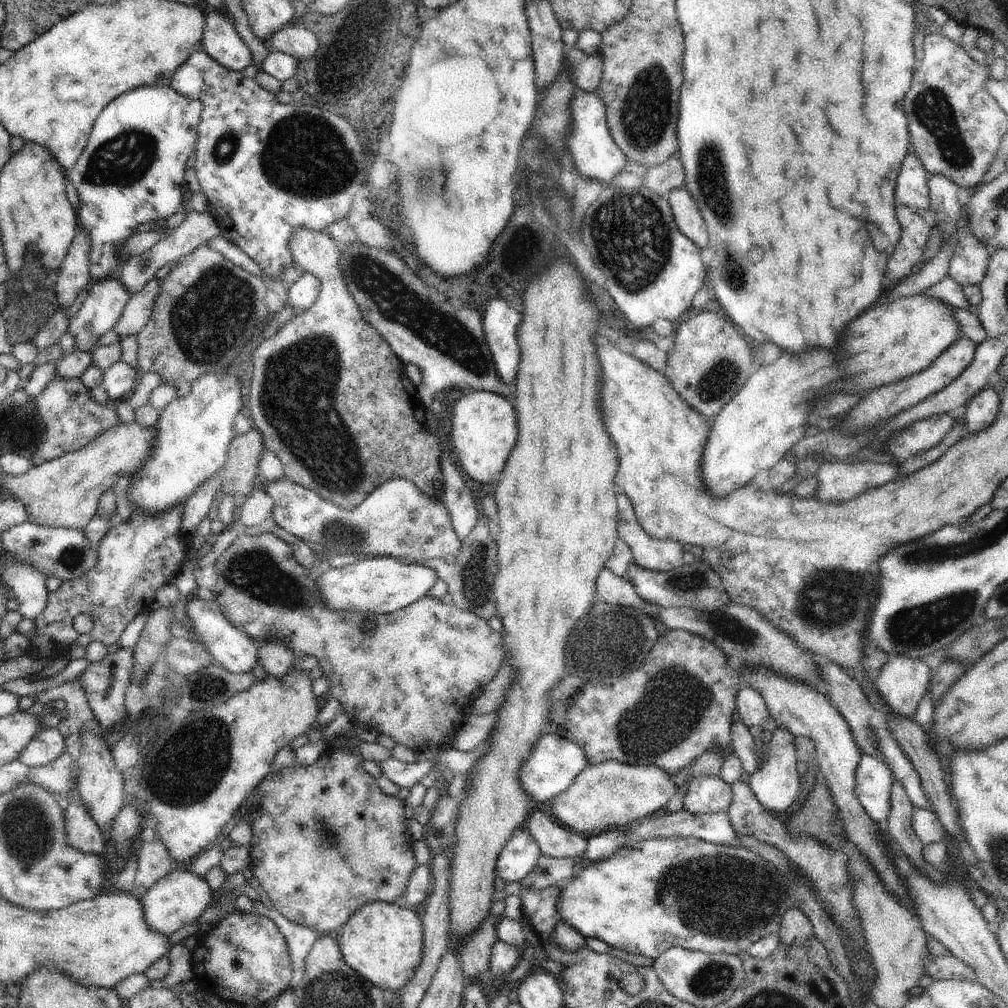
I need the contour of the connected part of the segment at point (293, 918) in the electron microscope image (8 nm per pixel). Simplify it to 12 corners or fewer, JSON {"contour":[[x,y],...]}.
{"contour":[[354,738],[243,799],[257,888],[327,934],[418,865]]}

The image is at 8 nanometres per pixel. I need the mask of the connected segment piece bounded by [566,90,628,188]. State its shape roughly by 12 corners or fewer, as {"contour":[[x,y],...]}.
{"contour":[[577,90],[566,144],[584,178],[608,188],[628,158],[599,94]]}

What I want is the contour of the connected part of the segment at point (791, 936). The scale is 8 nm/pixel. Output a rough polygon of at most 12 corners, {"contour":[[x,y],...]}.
{"contour":[[788,909],[778,931],[782,942],[803,945],[814,938],[809,917]]}

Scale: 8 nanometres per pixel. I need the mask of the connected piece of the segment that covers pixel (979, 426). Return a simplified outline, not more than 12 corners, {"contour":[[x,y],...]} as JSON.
{"contour":[[990,385],[963,408],[968,435],[984,432],[998,416]]}

